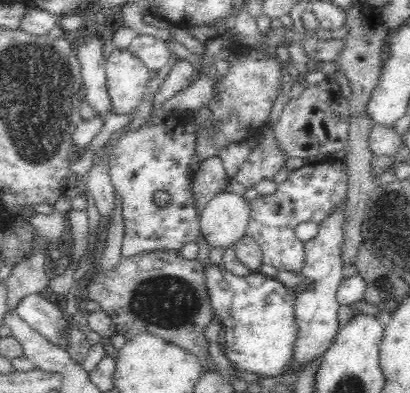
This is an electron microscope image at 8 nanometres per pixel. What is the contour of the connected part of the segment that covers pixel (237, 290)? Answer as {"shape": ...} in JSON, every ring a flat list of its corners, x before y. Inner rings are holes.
{"shape":[[210,259,204,264,204,271,214,315,226,332,224,352,234,367,260,377,276,377,284,373,292,361,297,338,295,295,275,277,260,272,236,276,224,265,212,264]]}

